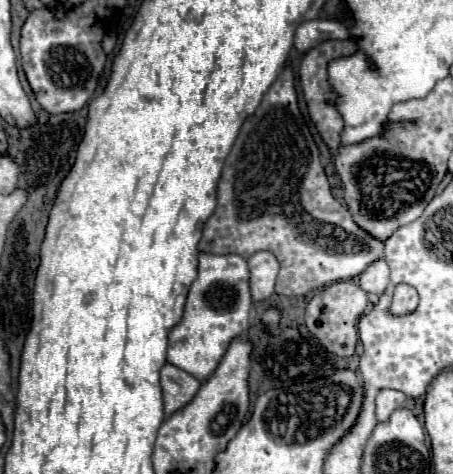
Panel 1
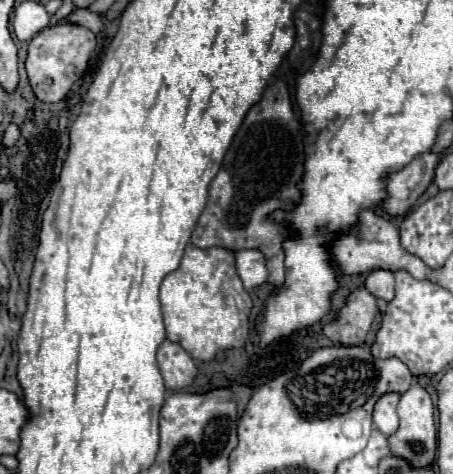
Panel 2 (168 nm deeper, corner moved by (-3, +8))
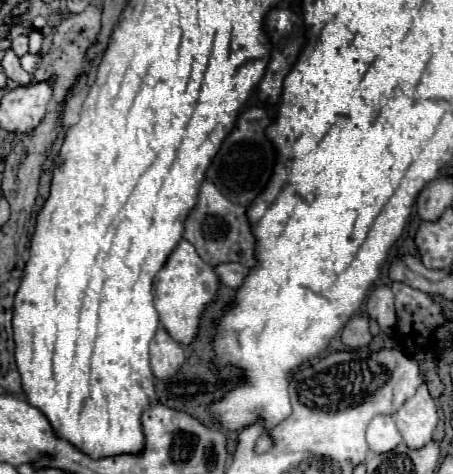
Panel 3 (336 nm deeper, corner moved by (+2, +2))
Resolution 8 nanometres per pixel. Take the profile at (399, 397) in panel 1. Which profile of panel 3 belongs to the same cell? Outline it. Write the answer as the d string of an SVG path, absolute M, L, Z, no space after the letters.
M380 414L376 418L372 418L372 422L368 424L368 432L366 432L366 440L372 452L382 454L388 452L392 448L396 448L402 442L402 436L394 424L394 418L390 414Z

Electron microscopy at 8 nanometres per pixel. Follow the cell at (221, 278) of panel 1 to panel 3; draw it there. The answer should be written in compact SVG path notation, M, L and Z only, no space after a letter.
M182 240L176 250L170 254L164 268L154 278L156 288L156 310L160 314L160 324L176 342L188 346L196 340L200 330L200 318L206 312L208 304L216 300L218 288L220 288L220 276L212 266L208 266L194 250L194 246L186 240Z

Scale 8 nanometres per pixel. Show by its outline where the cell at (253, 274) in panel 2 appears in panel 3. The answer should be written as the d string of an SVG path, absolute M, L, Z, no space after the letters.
M228 262L228 264L220 264L220 266L216 266L216 272L218 272L220 280L222 280L228 288L238 290L238 288L244 284L244 278L248 276L250 268L240 266L240 264L234 264L234 262Z

